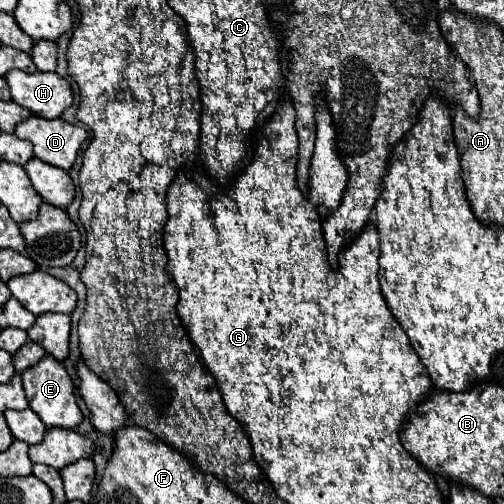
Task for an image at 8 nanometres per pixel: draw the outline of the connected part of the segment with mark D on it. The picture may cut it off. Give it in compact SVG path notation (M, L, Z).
M36 115L20 121L14 135L34 145L36 159L64 171L72 167L80 145L88 137L86 129L70 125L64 119L40 119Z

